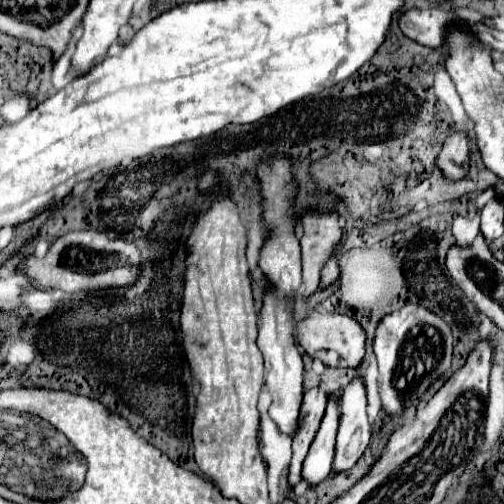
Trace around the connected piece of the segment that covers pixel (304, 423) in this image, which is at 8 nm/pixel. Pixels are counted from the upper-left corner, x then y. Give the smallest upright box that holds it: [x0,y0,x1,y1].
[287,389,327,487]

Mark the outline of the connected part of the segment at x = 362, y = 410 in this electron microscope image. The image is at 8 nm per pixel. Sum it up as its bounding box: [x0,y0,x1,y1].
[335,375,371,471]

